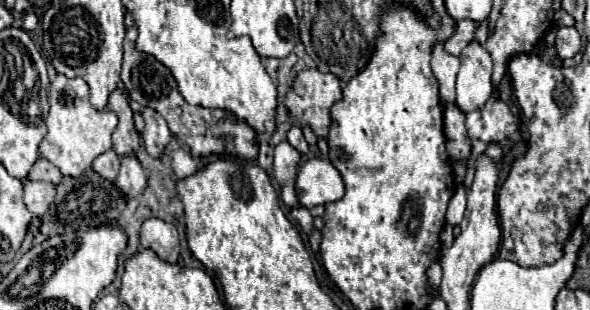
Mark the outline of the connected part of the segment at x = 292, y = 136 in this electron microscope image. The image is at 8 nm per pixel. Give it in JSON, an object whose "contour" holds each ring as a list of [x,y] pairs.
{"contour":[[[299,124],[291,126],[291,130],[287,132],[287,142],[289,142],[291,146],[295,146],[301,154],[305,154],[305,152],[309,150],[309,146],[307,146],[307,142],[305,142],[305,138],[303,138],[303,130],[301,130]]]}

